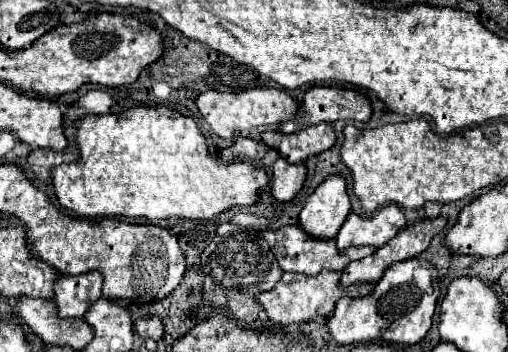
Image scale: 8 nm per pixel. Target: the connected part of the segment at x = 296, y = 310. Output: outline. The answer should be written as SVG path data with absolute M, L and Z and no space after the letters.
M324 270L318 276L284 272L278 286L274 286L274 290L270 290L270 292L262 292L258 296L258 300L274 324L294 324L294 322L310 322L314 318L328 318L334 312L334 306L342 296L358 298L358 296L368 296L370 292L372 292L372 284L366 284L366 282L340 286L340 272Z

